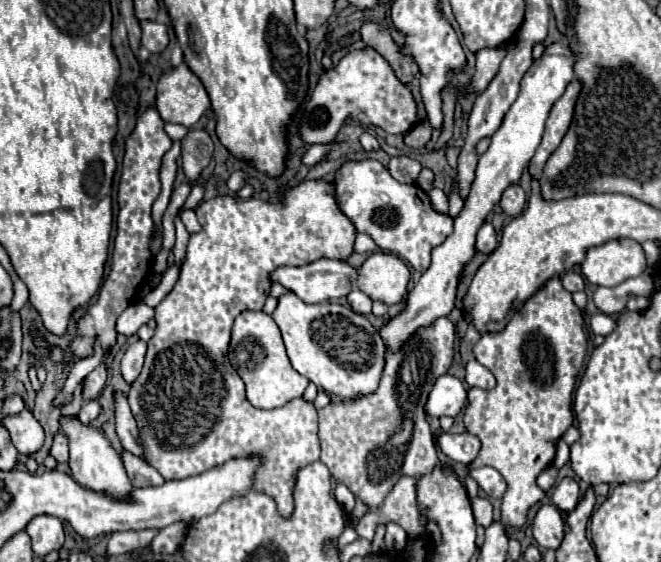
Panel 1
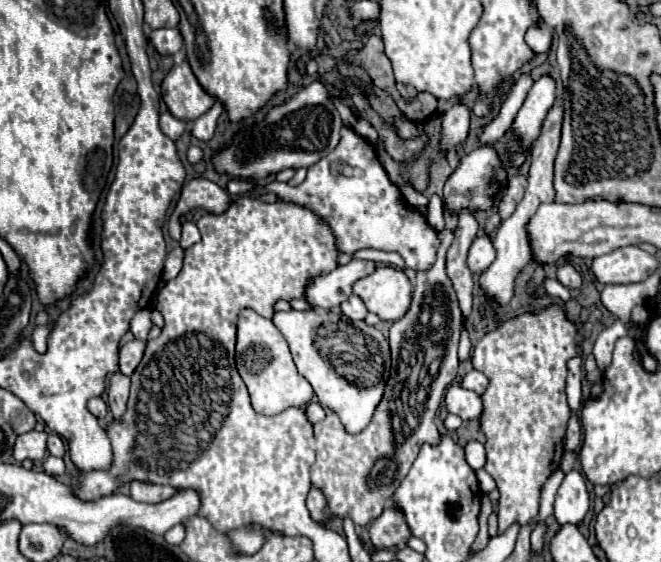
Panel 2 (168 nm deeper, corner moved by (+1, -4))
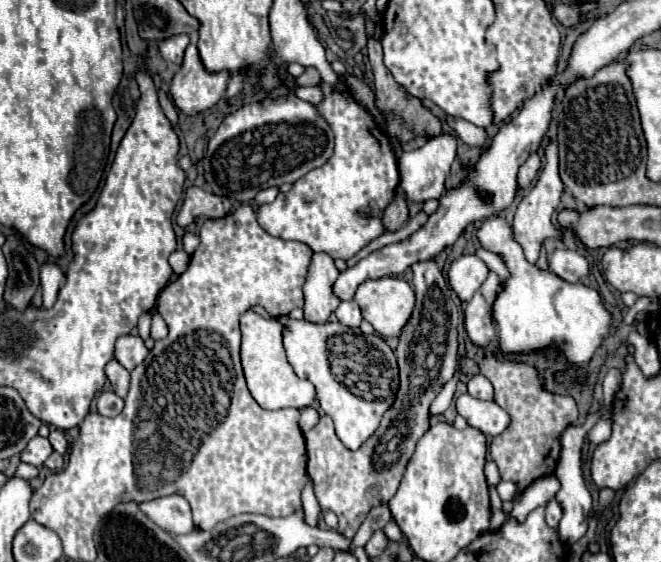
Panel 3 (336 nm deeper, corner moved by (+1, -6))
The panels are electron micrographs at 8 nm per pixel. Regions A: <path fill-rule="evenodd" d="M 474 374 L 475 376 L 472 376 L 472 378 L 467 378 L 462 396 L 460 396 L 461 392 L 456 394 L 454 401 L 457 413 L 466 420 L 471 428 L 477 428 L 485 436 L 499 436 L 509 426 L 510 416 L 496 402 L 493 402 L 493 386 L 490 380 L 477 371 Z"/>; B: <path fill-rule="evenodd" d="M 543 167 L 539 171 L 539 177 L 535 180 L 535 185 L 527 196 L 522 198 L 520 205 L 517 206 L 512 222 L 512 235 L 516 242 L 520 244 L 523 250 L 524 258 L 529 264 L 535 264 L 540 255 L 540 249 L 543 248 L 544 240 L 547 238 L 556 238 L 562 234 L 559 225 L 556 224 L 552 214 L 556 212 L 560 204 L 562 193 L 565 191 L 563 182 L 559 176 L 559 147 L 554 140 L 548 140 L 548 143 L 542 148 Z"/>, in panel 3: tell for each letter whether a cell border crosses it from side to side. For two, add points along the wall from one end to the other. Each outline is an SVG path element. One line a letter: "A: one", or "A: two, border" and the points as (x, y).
A: two, border (465, 390), (479, 399), (492, 400)
B: one

